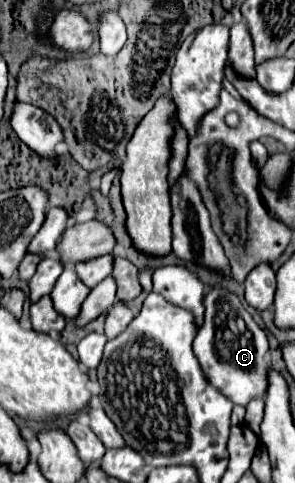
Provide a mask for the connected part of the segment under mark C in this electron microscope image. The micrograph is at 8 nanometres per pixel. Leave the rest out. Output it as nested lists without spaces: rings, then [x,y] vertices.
[[[221,283],[211,285],[205,291],[203,305],[205,317],[195,337],[193,349],[203,367],[205,377],[237,405],[247,405],[253,397],[263,397],[265,371],[269,369],[269,345],[265,331],[255,323],[251,313],[243,307],[241,299],[235,293],[227,291]]]

